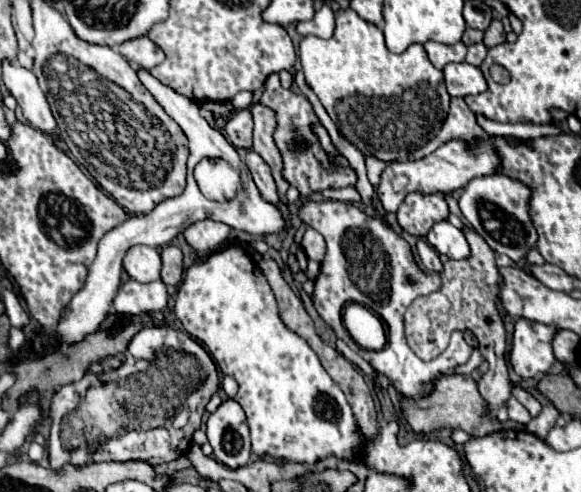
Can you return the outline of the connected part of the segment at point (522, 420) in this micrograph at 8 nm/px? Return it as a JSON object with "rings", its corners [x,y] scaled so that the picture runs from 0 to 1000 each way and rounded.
{"rings":[[[878,807],[874,819],[871,819],[871,827],[874,827],[874,848],[878,848],[885,860],[892,860],[892,864],[898,864],[898,868],[905,868],[905,864],[912,860],[912,852],[916,852],[912,839],[902,831],[898,819],[892,819],[888,807]]]}

